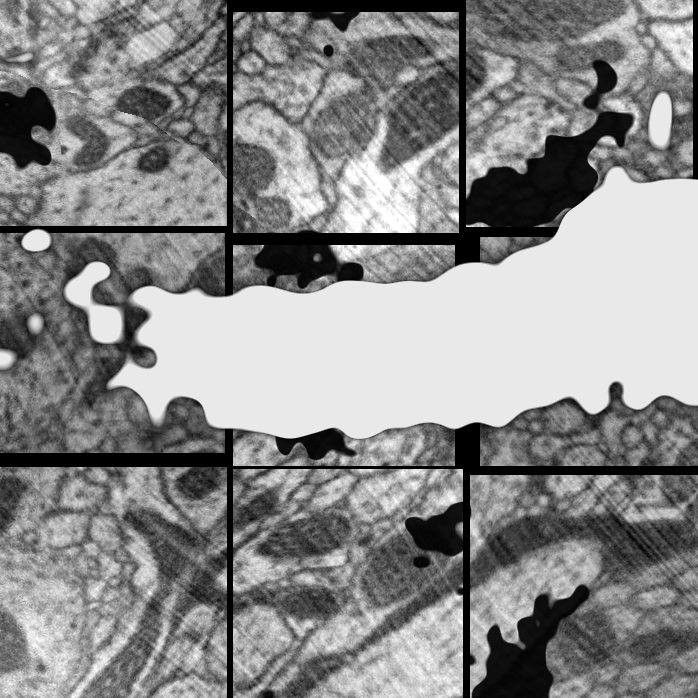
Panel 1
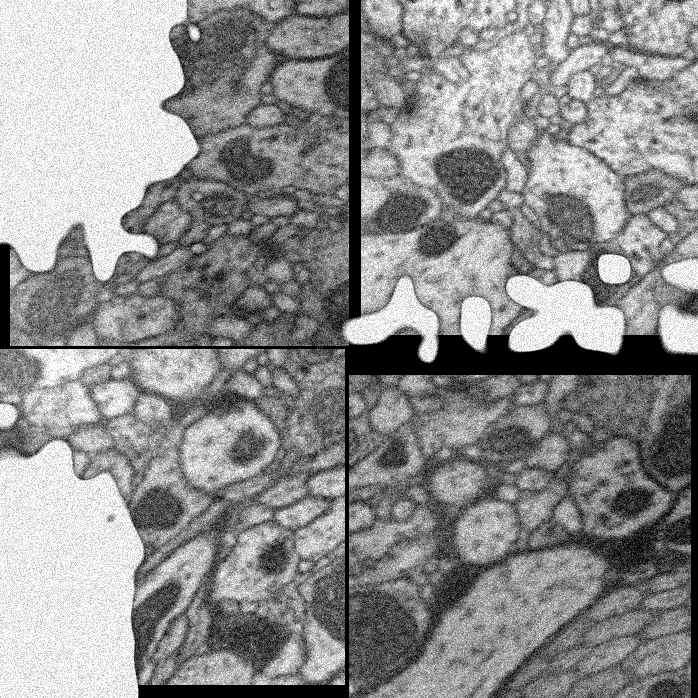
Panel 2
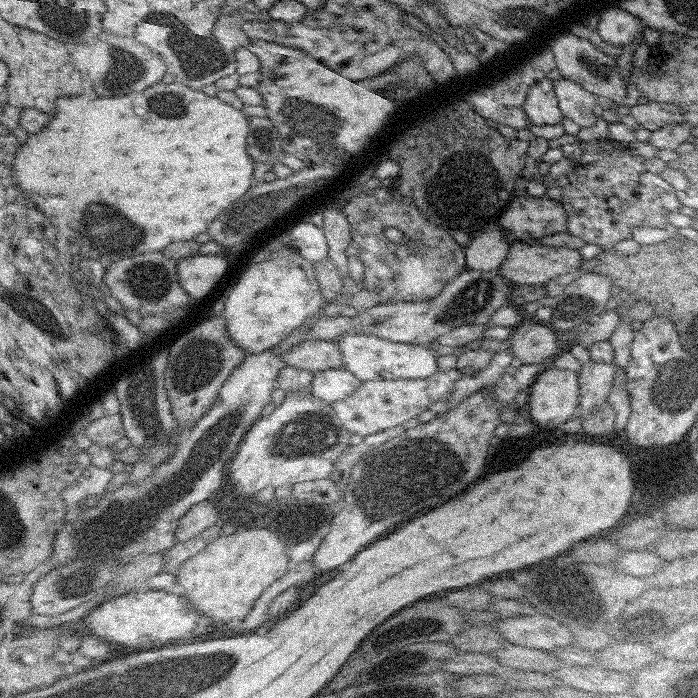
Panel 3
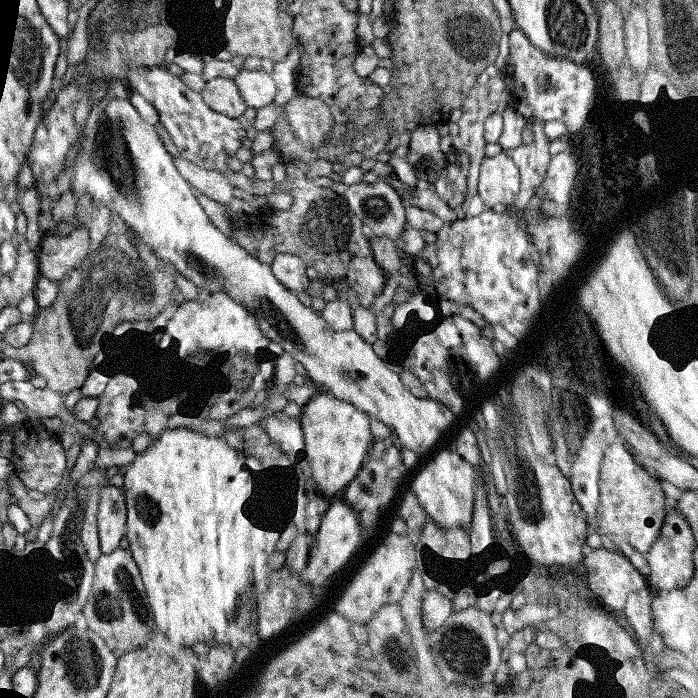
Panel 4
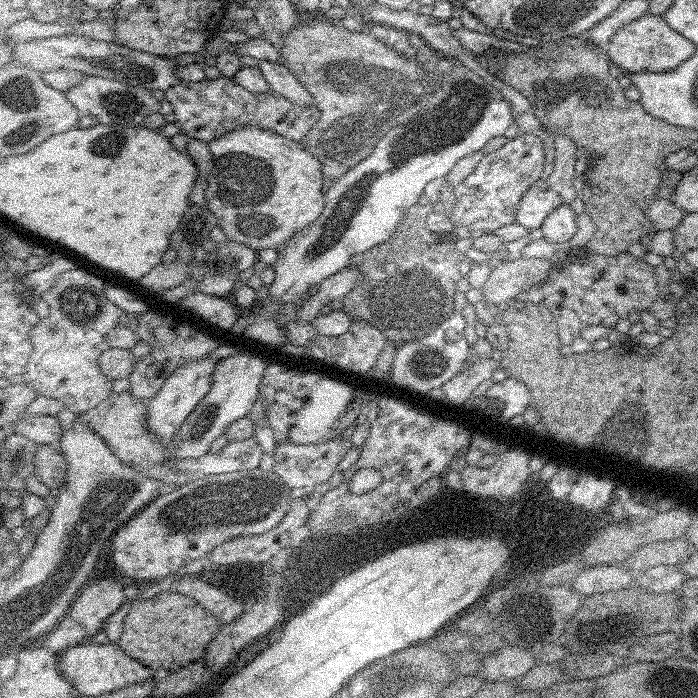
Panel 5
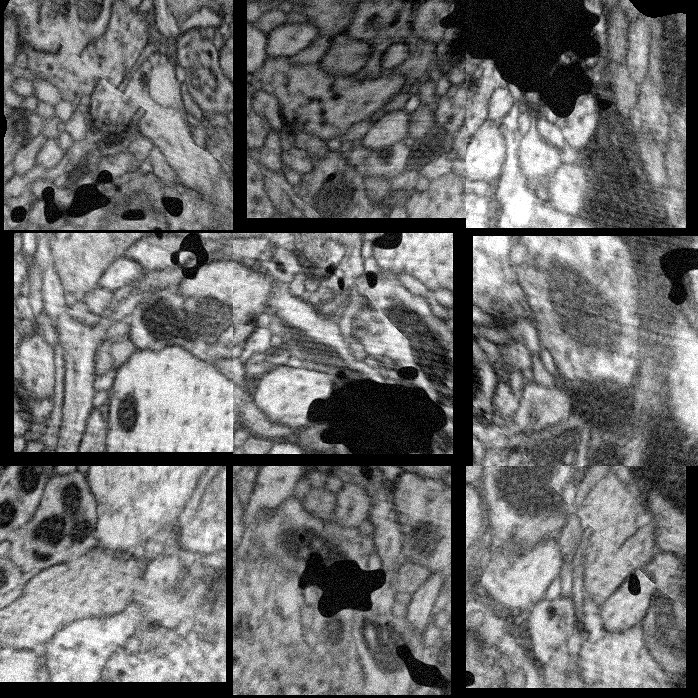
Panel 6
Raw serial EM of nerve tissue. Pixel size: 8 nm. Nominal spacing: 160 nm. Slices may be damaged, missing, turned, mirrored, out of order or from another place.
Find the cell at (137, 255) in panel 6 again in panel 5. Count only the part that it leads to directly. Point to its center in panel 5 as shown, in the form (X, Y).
(282, 80)

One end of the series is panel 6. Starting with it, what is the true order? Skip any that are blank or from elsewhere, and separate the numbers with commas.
6, 4, 5, 1, 3, 2

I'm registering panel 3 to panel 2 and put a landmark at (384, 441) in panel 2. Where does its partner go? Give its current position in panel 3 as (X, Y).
(450, 296)

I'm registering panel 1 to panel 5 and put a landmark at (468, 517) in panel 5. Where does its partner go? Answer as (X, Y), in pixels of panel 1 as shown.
(547, 552)

